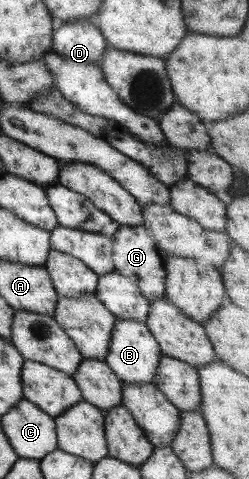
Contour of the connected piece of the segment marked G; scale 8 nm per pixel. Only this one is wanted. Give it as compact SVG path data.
M119 225L111 238L114 271L131 280L147 301L163 298L166 271L163 255L156 247L155 238L142 225Z

